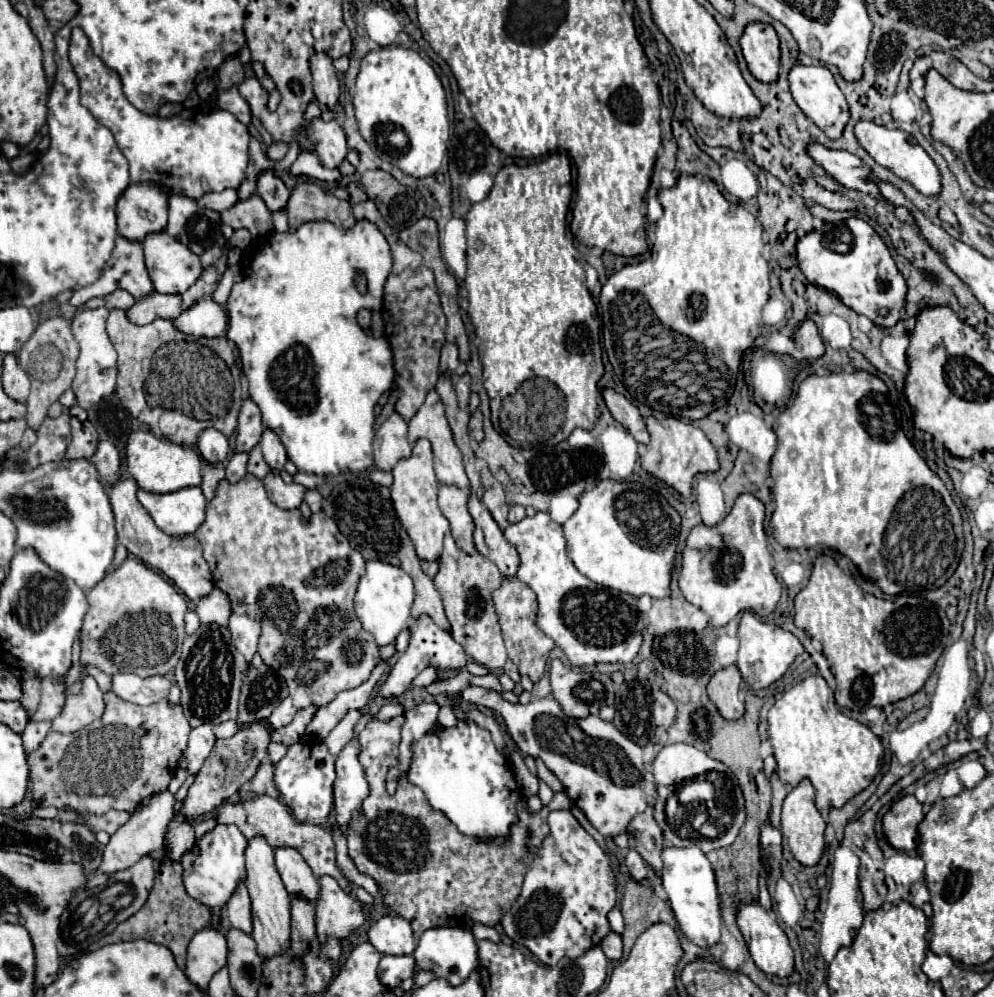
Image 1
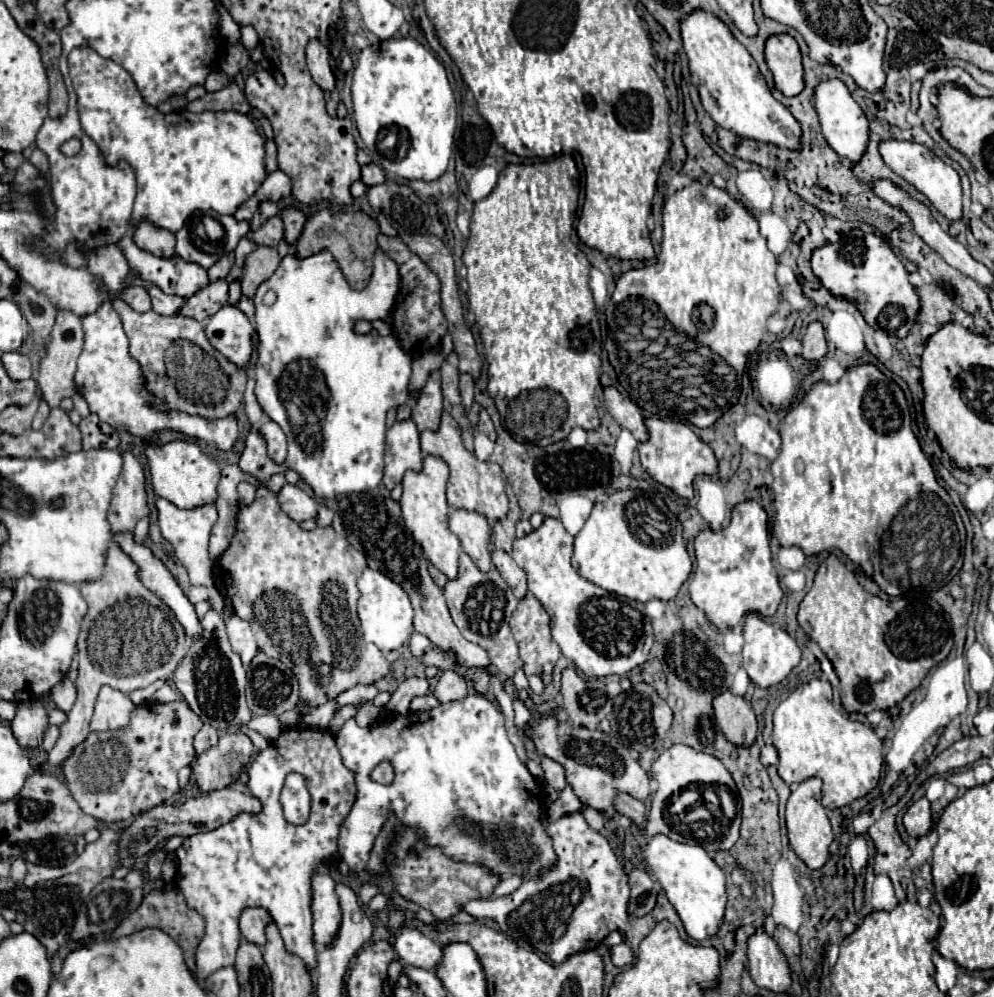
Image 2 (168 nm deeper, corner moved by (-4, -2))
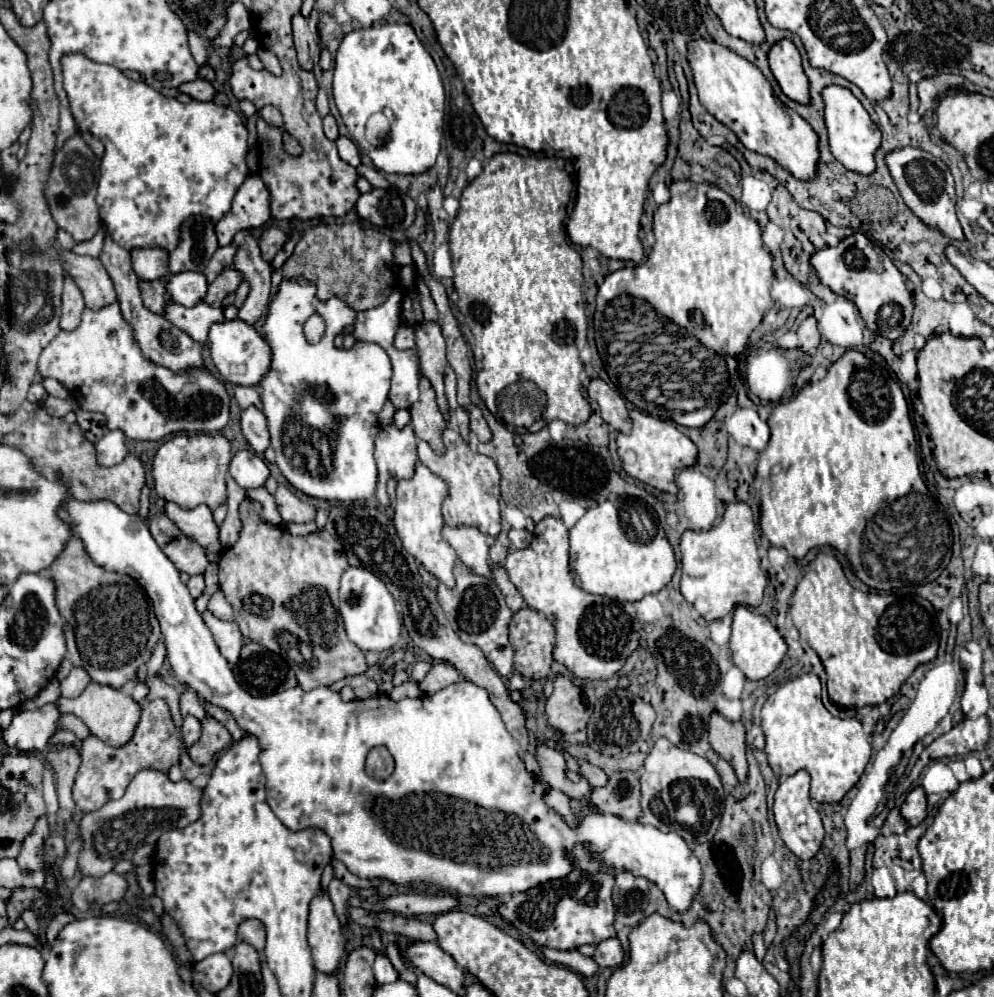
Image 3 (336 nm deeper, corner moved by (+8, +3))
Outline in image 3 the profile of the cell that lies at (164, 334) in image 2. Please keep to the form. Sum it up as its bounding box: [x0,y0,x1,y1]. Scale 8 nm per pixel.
[100,237,204,371]

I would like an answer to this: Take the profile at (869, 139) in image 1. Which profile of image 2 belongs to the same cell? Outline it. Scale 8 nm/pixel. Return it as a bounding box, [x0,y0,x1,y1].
[878,140,962,220]

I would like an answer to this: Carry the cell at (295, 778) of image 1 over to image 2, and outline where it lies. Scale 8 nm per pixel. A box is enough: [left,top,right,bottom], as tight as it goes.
[176,730,356,980]

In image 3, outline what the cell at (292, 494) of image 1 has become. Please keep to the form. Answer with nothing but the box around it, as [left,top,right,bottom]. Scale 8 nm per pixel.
[274,484,316,523]

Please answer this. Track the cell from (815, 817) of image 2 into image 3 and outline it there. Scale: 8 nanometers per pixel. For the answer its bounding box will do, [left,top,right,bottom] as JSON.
[774,771,824,859]

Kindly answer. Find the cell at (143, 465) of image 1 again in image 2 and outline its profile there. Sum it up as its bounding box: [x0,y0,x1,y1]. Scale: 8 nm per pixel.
[146,440,220,508]

